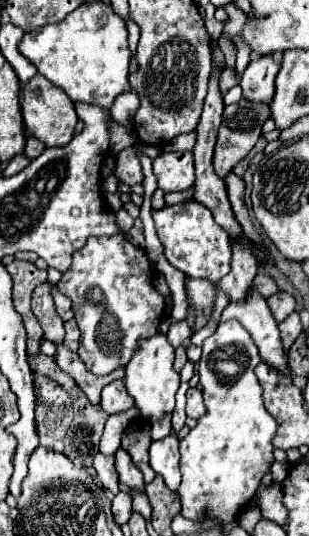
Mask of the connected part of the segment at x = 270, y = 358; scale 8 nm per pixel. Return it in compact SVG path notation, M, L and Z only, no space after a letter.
M251 288L251 296L241 304L229 304L223 310L223 316L219 322L225 320L239 320L245 330L251 334L253 342L259 348L261 362L265 362L269 368L275 368L277 372L283 372L283 376L289 376L289 364L287 364L287 350L283 348L277 322L265 302L265 298Z

